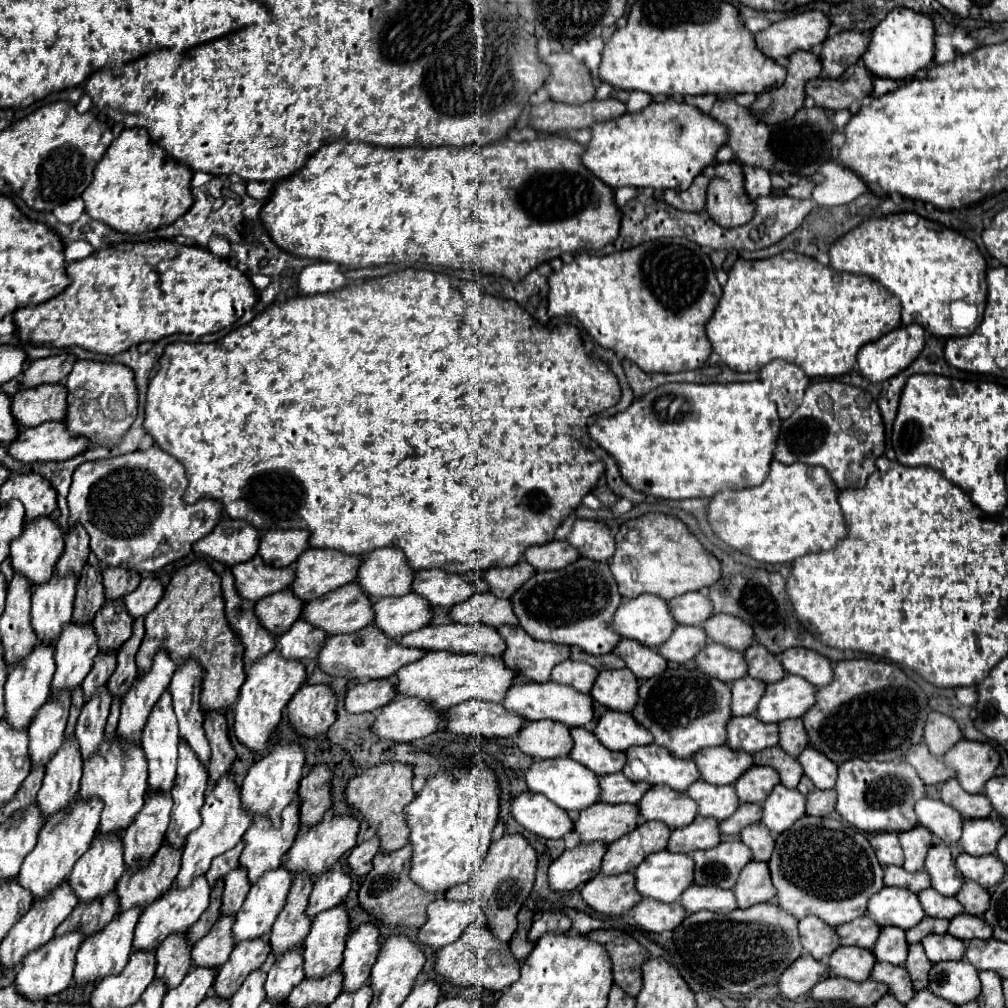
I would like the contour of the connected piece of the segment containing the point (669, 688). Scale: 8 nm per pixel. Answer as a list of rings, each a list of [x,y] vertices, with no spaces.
[[[670,664],[664,674],[642,682],[632,716],[654,734],[658,746],[668,748],[678,758],[692,758],[702,748],[726,744],[726,724],[732,718],[730,698],[732,692],[726,682],[712,678],[690,664]]]

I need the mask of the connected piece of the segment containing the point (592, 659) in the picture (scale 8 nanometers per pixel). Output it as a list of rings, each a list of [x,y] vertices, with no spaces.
[[[572,648],[572,660],[582,660],[588,662],[590,666],[596,666],[598,670],[610,670],[610,668],[624,668],[624,660],[616,654],[604,654],[604,656],[592,656],[582,652],[582,648]]]

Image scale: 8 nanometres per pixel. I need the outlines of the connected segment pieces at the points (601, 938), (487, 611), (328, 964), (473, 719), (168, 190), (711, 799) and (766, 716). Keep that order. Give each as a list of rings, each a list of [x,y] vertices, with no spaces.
[[[616,928],[592,930],[588,938],[604,944],[610,952],[614,964],[614,982],[622,986],[626,994],[638,996],[642,988],[642,964],[648,958],[648,950],[630,934]]]
[[[492,592],[472,594],[468,600],[454,606],[450,616],[454,622],[460,624],[476,624],[476,622],[484,622],[490,626],[518,624],[516,614],[512,612],[512,602],[496,598],[492,596]]]
[[[336,904],[312,920],[310,934],[304,940],[306,978],[320,978],[334,972],[342,964],[346,936],[350,934],[350,918],[346,904]]]
[[[468,700],[450,708],[446,714],[446,730],[454,734],[482,734],[486,738],[510,738],[522,730],[526,718],[506,710],[502,704]]]
[[[126,128],[110,144],[104,160],[96,166],[92,184],[84,190],[86,214],[94,220],[102,220],[118,232],[140,234],[156,230],[164,224],[172,224],[192,206],[190,180],[192,170],[174,160],[166,150],[158,148],[144,128]]]
[[[698,780],[686,792],[692,800],[698,802],[698,814],[702,816],[726,820],[740,806],[734,786],[714,786],[704,780]]]
[[[784,676],[780,682],[768,684],[764,698],[758,704],[756,716],[762,722],[782,722],[800,718],[816,704],[816,688],[802,676]]]

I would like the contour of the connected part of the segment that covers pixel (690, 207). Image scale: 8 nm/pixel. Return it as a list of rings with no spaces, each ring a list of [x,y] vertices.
[[[700,174],[700,176],[696,176],[696,180],[692,182],[692,186],[688,190],[666,190],[664,200],[676,210],[702,212],[706,208],[708,184],[710,184],[710,178]]]

